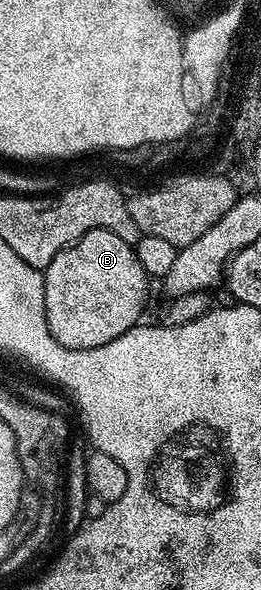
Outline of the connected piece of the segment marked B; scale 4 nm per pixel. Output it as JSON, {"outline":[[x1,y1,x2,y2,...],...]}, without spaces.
{"outline":[[95,229,74,243,64,247,44,269,45,277,45,316,51,329,51,337,67,349,95,349,115,341,123,333,142,322,141,314,145,311,145,298,149,295,151,280,146,275,143,265,139,265,134,244,115,237,113,231]]}

